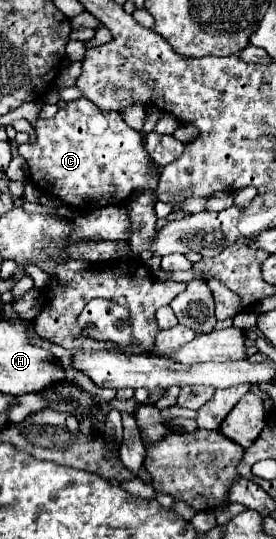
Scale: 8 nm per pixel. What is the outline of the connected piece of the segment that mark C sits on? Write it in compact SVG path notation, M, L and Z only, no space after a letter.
M78 99L70 101L62 107L52 119L38 119L36 123L36 143L20 145L18 153L26 159L30 167L30 181L46 195L54 195L64 203L76 207L78 211L94 211L100 207L108 207L128 199L132 193L140 191L142 187L154 187L158 173L152 171L150 157L144 149L142 133L128 127L116 111L100 111L92 101Z

